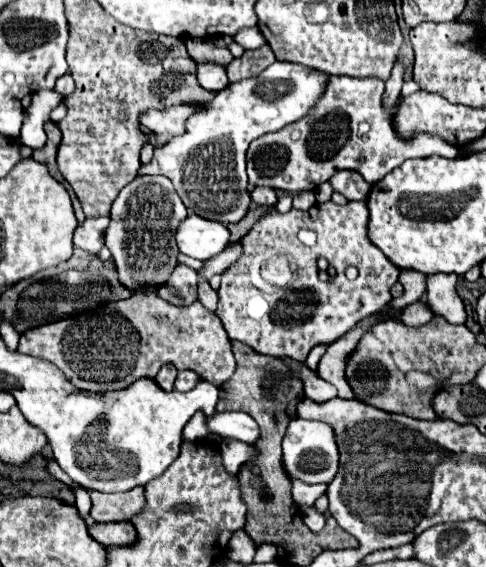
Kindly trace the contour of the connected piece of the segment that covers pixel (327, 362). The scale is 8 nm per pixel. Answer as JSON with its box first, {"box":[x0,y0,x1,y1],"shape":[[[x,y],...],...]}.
{"box":[318,328,366,398],"shape":[[[354,328],[354,330],[350,330],[346,336],[342,336],[340,340],[336,340],[334,344],[328,346],[326,354],[322,356],[322,360],[318,364],[318,374],[324,380],[328,380],[330,384],[336,386],[340,398],[354,398],[352,390],[348,388],[348,384],[344,380],[344,364],[346,364],[348,352],[352,352],[352,348],[356,346],[356,340],[364,332],[366,332],[366,328]]]}

